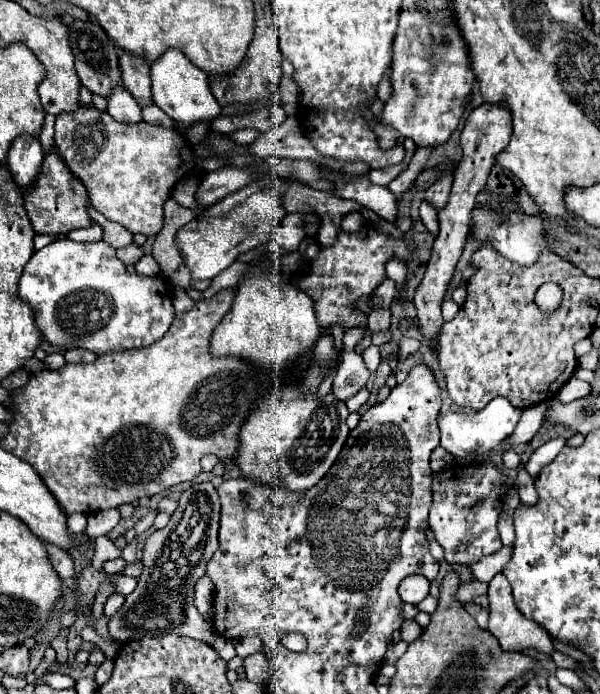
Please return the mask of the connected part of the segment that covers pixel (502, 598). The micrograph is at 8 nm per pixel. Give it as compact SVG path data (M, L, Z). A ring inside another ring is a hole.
M497 574L491 582L489 582L489 632L499 640L501 648L505 648L507 652L523 652L525 648L537 648L543 654L551 654L553 652L553 644L549 634L539 628L539 624L527 620L517 608L515 608L515 600L511 594L511 584L503 574Z

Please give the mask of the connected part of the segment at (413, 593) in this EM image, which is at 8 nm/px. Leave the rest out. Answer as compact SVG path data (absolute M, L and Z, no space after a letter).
M413 574L401 580L399 598L407 604L419 604L429 594L429 580L425 576Z

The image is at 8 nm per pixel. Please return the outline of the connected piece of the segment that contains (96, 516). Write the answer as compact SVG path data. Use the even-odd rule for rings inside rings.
M111 508L111 510L99 510L99 512L93 512L89 514L89 524L85 528L85 534L87 536L101 536L101 534L107 534L111 528L117 526L117 522L121 520L121 514L119 510Z

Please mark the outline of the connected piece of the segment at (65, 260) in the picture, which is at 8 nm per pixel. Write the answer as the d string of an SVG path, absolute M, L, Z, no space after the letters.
M57 238L49 246L33 252L31 260L23 268L19 294L35 310L37 326L47 342L59 350L85 348L97 356L105 352L123 352L129 348L149 346L165 336L175 318L171 280L163 280L159 276L141 276L137 272L129 274L123 262L117 258L115 248L105 240L73 242L69 238Z

